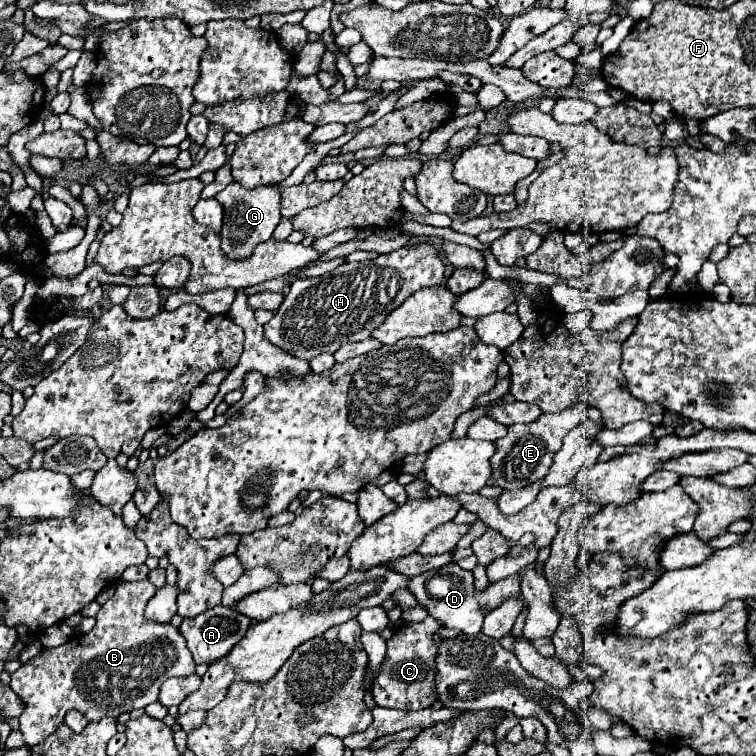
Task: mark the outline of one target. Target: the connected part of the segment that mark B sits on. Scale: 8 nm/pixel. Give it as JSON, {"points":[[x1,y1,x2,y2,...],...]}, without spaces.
{"points":[[148,579,120,583,116,593,100,607,90,633,74,635,60,647,42,649,12,673,10,689,24,703,18,721,28,747,38,745,54,733,72,709,80,711,88,721,118,717,120,713,130,713,158,701,160,685,166,679,194,673,192,653,188,653,178,629,170,623,156,623,144,617,144,605,154,593,156,587]]}

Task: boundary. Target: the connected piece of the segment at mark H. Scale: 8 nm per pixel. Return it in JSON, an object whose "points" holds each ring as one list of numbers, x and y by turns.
{"points":[[428,243,402,247,394,253,378,255,372,261,344,263,324,277,294,281,280,309,264,325,264,337,284,351,310,361,320,353,334,353,348,341,370,339,372,329,412,293,442,283,442,279,444,263]]}

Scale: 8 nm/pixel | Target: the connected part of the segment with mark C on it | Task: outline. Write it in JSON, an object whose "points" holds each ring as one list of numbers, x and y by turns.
{"points":[[426,617,420,623,410,623,400,631,394,631,392,639,386,641,386,657,372,683,372,697,376,705,404,711,418,711,432,707,436,695,436,655,444,641,440,637,442,623,434,617]]}

